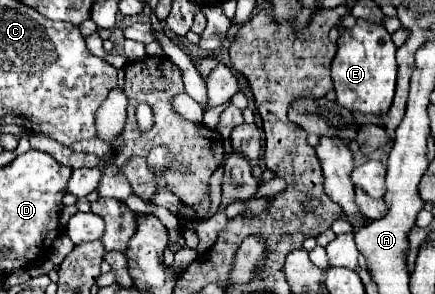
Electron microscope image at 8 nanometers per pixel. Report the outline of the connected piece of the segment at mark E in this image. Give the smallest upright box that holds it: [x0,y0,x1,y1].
[331,18,397,116]

